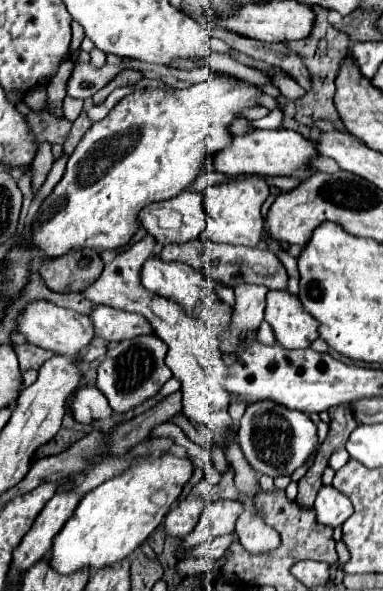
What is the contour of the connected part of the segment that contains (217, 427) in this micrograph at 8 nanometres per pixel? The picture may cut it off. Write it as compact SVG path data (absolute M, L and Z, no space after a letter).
M144 236L130 250L118 254L112 262L108 262L100 278L94 284L90 284L86 290L82 290L80 294L94 304L106 304L106 306L128 310L128 312L138 312L148 318L150 326L154 328L154 334L162 338L170 348L166 356L166 364L172 370L174 378L178 378L182 384L180 390L184 396L182 404L184 404L186 418L190 418L192 422L206 424L214 436L214 442L218 446L224 446L228 430L236 430L236 424L232 422L228 414L230 396L226 394L226 390L222 390L222 378L224 378L226 366L220 358L218 340L214 338L212 332L206 330L202 322L186 316L176 302L154 296L140 284L140 266L154 252L156 244L158 242L154 242L154 236Z

